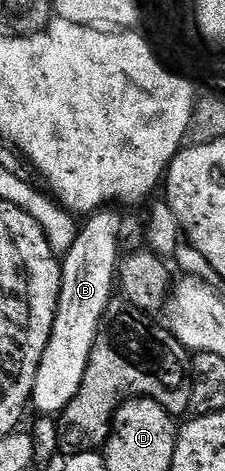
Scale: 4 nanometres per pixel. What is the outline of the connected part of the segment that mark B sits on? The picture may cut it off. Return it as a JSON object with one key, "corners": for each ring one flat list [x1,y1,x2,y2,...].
{"corners":[[104,209,90,216,84,222,87,224,78,228,77,238,62,256,63,276,51,340,49,345,45,345,31,394,31,403,34,410,36,407,40,411,40,416,58,416,69,405,69,401,77,397,77,389,81,389,93,341,113,298,111,287,113,291,117,283,117,268,121,258,119,230,123,227,123,219,115,211,118,210]]}

